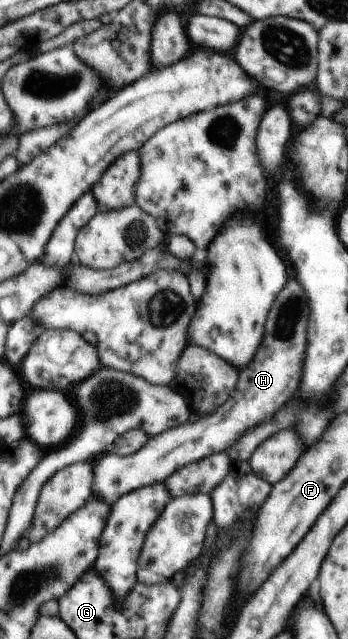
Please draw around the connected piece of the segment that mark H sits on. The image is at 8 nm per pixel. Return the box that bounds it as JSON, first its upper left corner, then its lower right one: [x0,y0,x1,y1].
[93,271,308,507]

